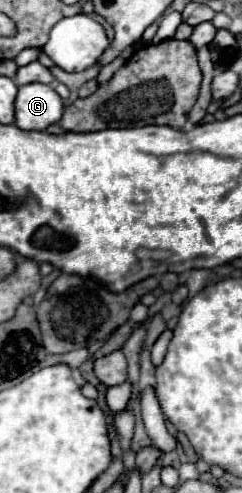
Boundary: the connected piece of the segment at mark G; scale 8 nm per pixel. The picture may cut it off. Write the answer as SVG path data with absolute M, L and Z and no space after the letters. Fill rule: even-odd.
M26 84L16 96L16 126L22 130L46 130L62 118L62 98L48 84Z

